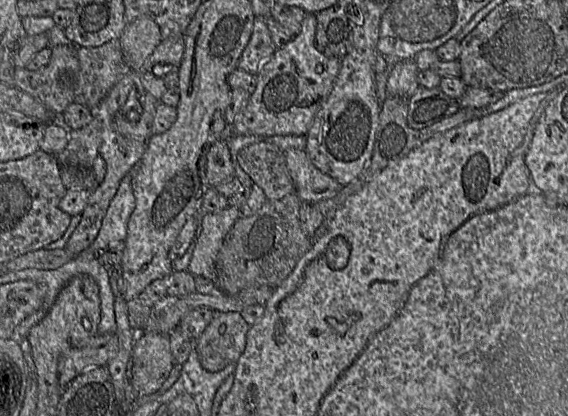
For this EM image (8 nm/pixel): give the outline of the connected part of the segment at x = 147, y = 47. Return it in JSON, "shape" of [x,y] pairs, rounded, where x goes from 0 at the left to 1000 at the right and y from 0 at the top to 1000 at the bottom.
{"shape":[[[261,41],[224,58],[210,89],[220,151],[232,171],[246,175],[283,96],[282,65]]]}

